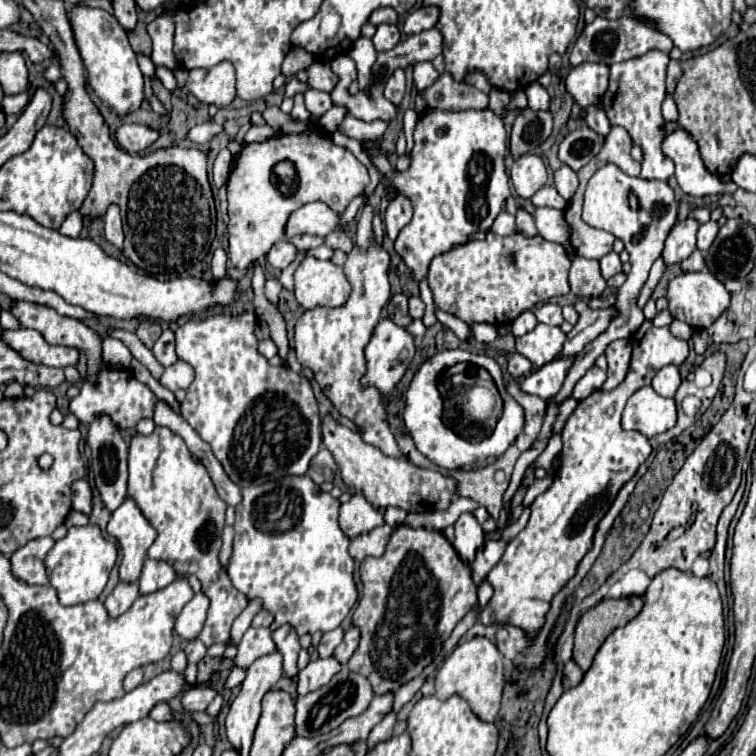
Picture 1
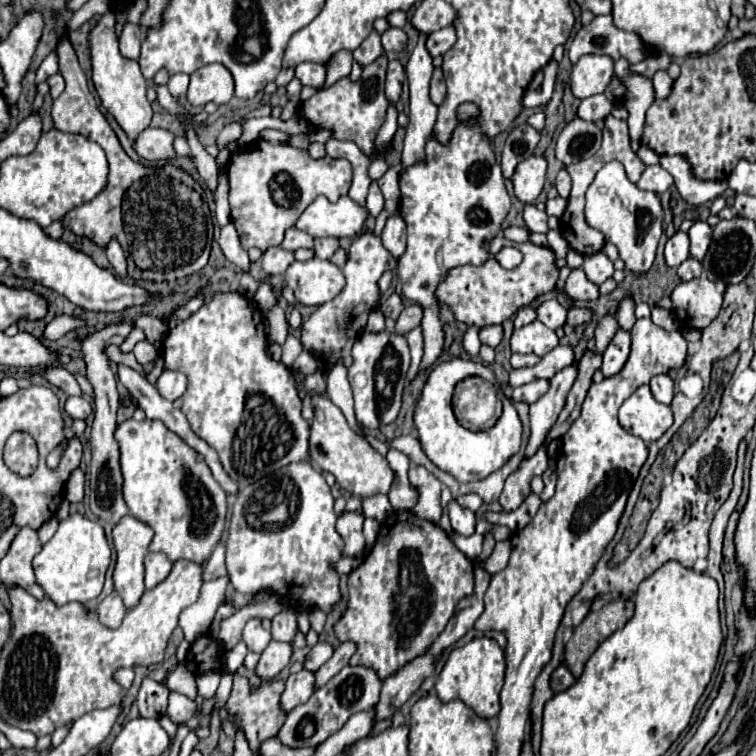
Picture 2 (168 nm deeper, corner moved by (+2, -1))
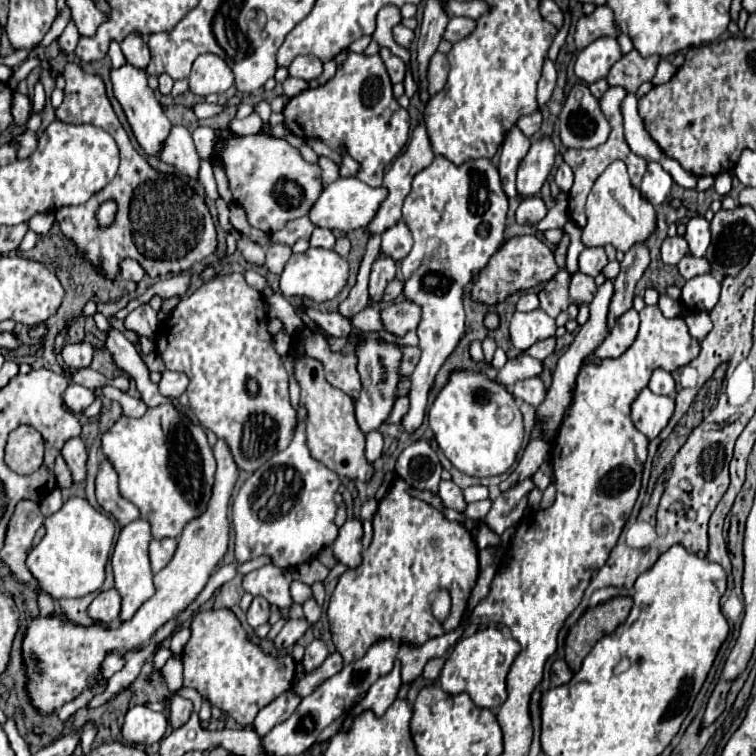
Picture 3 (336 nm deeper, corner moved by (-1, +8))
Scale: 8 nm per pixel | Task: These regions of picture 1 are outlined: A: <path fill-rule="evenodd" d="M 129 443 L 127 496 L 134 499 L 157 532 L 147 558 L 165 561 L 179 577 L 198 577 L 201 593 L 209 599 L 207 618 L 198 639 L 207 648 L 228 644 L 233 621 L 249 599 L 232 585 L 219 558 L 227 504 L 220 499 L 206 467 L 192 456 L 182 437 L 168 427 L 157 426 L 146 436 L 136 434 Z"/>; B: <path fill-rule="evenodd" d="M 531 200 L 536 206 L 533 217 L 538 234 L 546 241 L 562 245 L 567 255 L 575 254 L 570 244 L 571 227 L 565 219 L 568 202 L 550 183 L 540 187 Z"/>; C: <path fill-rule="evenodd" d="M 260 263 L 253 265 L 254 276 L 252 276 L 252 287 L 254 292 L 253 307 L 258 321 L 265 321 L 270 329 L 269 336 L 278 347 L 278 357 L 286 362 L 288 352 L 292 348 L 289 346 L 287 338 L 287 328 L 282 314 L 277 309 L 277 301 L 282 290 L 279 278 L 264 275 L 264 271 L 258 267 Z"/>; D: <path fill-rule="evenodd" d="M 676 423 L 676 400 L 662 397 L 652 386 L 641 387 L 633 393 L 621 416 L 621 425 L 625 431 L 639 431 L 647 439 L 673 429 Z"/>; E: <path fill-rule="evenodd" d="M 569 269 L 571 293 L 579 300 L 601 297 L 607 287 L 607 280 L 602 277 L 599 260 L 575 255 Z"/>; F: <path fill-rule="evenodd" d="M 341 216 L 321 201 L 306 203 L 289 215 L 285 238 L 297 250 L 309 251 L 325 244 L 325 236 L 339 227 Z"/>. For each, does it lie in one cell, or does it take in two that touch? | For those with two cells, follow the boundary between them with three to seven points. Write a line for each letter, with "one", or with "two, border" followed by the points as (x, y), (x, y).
A: one
B: two, border (536, 208), (538, 206), (551, 206), (564, 210)
C: two, border (268, 276), (264, 281), (264, 294), (276, 306)
D: one
E: one
F: two, border (324, 237), (304, 233), (294, 235), (288, 239)

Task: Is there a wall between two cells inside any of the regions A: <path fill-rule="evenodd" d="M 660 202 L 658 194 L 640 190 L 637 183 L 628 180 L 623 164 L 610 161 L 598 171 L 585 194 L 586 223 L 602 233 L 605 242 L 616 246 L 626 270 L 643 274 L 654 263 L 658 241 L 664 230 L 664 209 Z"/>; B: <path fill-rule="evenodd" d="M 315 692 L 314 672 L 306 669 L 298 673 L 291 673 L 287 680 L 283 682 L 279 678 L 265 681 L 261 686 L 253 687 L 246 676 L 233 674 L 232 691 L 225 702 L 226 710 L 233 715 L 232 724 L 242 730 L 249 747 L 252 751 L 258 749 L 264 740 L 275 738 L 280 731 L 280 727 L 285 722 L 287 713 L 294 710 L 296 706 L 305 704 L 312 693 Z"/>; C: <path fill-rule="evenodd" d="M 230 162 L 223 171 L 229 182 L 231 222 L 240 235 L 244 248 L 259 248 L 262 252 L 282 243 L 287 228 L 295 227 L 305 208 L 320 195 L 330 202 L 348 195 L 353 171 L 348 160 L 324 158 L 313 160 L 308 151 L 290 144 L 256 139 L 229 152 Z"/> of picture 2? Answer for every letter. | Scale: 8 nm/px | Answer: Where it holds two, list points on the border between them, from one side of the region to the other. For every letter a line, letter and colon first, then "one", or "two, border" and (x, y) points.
A: one
B: two, border (285, 682), (284, 689), (280, 694), (279, 706), (286, 713)
C: one

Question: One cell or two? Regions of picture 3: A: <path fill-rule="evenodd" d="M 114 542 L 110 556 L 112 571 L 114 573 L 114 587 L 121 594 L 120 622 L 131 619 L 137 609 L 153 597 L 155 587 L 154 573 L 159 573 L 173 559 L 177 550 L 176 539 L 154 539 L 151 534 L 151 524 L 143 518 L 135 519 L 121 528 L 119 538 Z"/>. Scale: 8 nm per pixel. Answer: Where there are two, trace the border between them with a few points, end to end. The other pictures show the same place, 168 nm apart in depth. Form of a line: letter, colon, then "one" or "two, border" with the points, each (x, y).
A: two, border (152, 538), (149, 542), (147, 553), (149, 566), (153, 573)

